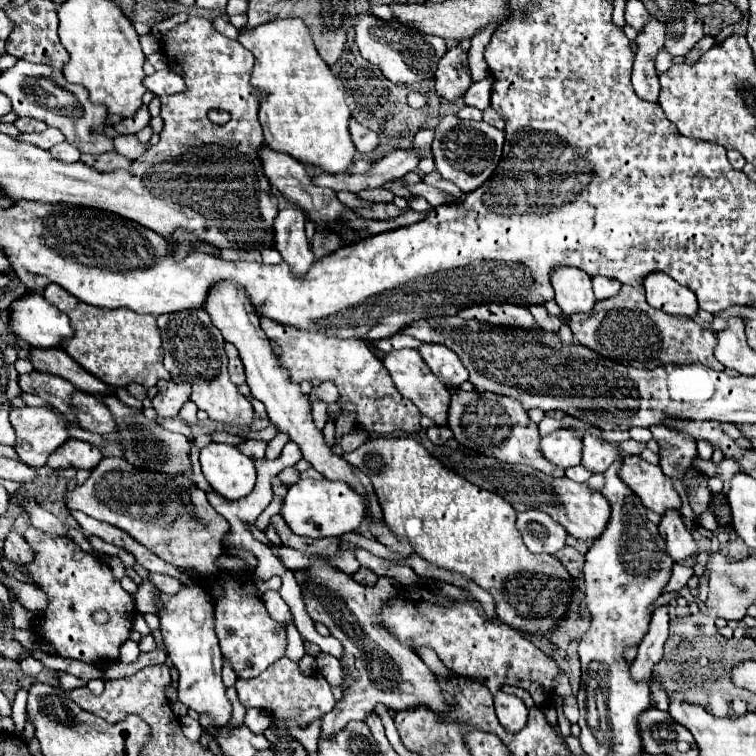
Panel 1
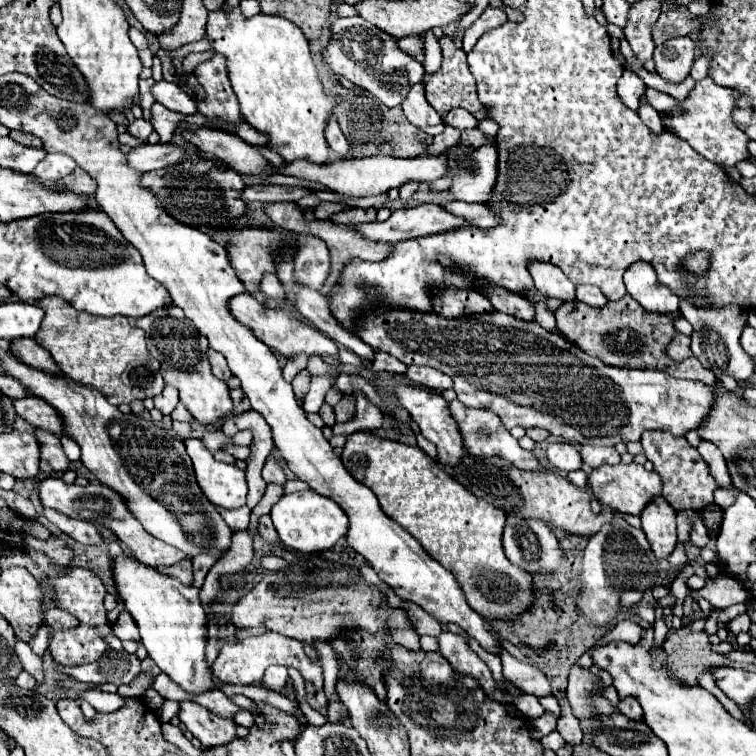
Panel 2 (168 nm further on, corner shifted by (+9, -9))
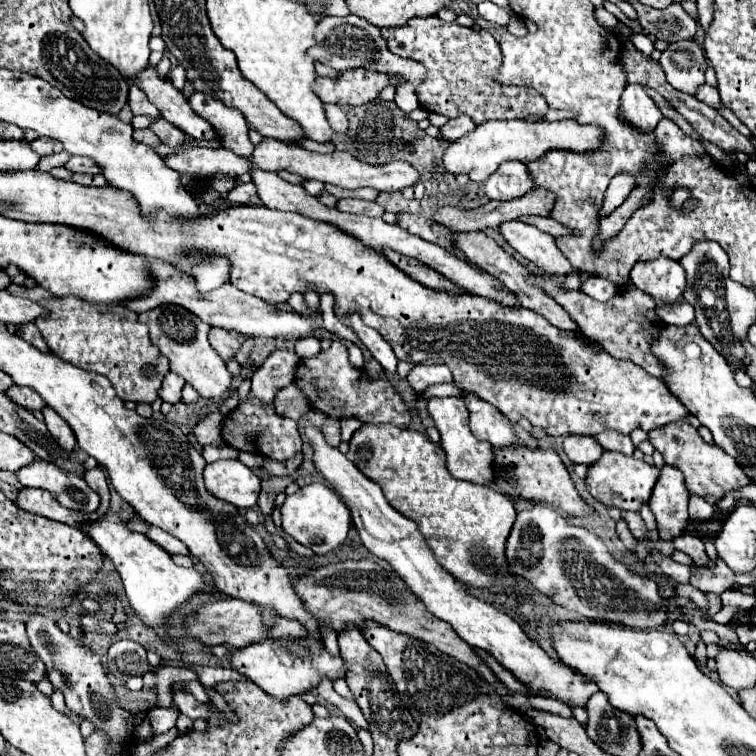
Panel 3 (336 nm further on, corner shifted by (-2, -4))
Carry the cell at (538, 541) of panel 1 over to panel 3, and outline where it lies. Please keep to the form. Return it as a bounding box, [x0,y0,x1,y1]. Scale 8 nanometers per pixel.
[505,505,667,629]

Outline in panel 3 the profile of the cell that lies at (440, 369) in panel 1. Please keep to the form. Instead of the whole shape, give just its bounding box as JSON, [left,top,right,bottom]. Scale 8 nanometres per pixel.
[407,365,451,393]

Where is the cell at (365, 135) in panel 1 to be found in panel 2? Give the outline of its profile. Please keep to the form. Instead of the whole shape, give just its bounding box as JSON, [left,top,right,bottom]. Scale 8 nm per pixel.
[326,116,350,156]

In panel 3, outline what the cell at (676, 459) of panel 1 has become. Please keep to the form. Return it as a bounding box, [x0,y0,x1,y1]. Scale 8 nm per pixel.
[649,421,749,505]

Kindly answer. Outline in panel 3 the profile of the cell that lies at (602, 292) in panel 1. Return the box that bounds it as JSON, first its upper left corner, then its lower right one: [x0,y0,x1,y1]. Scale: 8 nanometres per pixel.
[581,277,619,301]

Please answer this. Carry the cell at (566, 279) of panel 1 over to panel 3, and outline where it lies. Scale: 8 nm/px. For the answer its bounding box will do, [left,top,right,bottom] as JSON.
[501,219,571,275]

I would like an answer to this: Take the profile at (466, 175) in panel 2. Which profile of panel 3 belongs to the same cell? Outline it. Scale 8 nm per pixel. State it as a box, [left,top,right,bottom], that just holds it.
[483,161,533,201]

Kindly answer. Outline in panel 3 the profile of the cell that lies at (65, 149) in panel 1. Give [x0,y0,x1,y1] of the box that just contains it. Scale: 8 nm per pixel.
[65,157,101,175]

